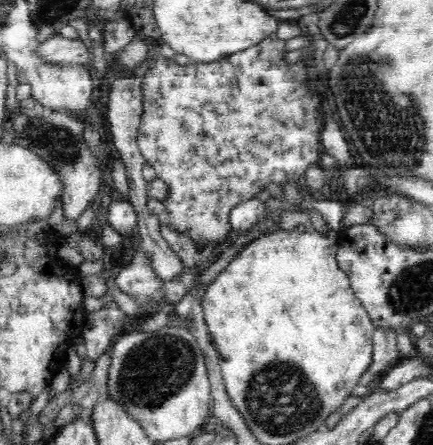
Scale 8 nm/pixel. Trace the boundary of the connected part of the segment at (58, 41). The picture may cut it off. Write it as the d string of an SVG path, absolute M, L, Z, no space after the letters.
M51 35L43 39L39 55L51 63L73 63L83 65L89 57L89 49L81 39L65 39L61 35Z

